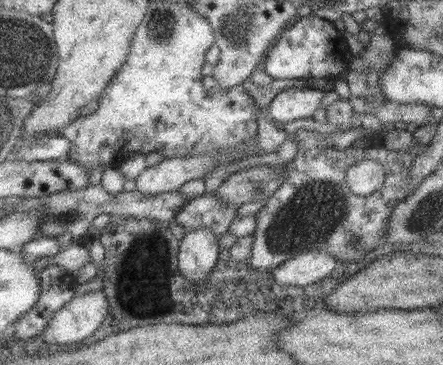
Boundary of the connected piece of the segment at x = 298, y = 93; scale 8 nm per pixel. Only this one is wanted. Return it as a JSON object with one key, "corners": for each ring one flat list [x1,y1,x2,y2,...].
{"corners":[[311,86,292,88,280,92,271,102,269,115,283,124,294,119,320,117,320,105,326,90]]}

